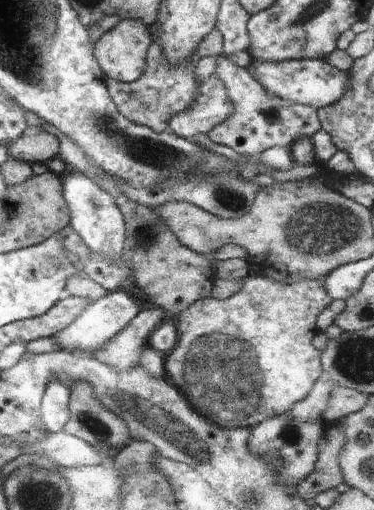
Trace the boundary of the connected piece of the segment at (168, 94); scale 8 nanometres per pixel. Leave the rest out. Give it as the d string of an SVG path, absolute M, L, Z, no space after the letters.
M152 40L147 52L146 67L141 78L132 83L107 78L108 93L121 116L128 118L129 122L149 127L158 133L169 133L171 132L169 118L185 112L190 106L193 106L193 100L197 98L196 60L173 66L165 58L161 44L157 40Z

